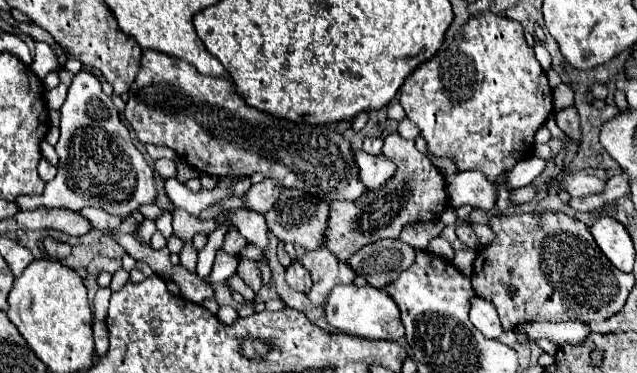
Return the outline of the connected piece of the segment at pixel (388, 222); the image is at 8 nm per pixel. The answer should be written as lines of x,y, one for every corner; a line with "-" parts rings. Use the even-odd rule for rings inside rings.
391,132
385,136
383,154
399,166
393,178
389,178
379,190
369,190
355,202
329,204
329,222
323,234
323,248
333,252
341,262
345,262
351,254
355,254
355,250
363,248
365,244
383,238
399,238
399,232
407,224
437,220
439,214
447,208
445,178
415,148
413,140
405,140
399,136
399,132

